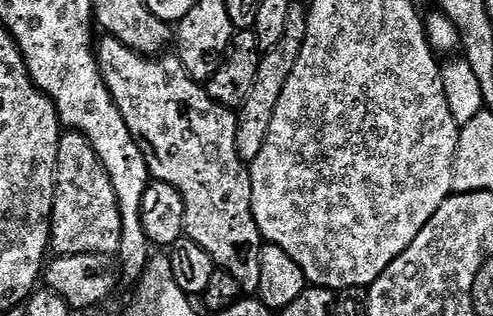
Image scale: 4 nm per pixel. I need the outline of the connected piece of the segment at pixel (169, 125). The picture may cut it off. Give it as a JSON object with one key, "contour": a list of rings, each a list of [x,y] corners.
{"contour":[[[111,36],[101,37],[101,42],[98,42],[98,61],[100,63],[100,75],[104,77],[104,82],[108,86],[109,92],[112,93],[112,99],[115,100],[117,108],[122,112],[122,116],[128,125],[128,134],[131,135],[138,143],[140,150],[144,154],[143,165],[146,167],[147,173],[151,175],[155,181],[165,182],[170,184],[176,190],[180,191],[180,195],[184,197],[184,220],[186,223],[186,238],[187,241],[198,244],[211,258],[215,254],[230,254],[228,250],[222,250],[224,244],[232,248],[232,242],[240,240],[240,232],[260,232],[258,224],[252,215],[252,176],[249,167],[246,165],[243,158],[240,157],[240,150],[236,147],[236,128],[238,118],[229,107],[220,105],[209,97],[207,89],[201,83],[195,82],[189,74],[184,71],[184,67],[179,64],[171,66],[168,62],[160,62],[159,57],[145,56],[139,54],[137,50],[132,50],[126,44],[122,44],[118,39]]]}

